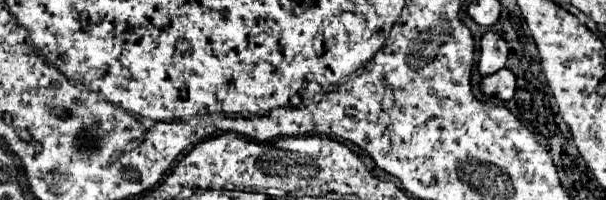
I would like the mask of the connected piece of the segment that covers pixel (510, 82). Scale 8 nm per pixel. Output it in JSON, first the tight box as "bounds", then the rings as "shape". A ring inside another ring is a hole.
{"bounds":[481,68,515,100],"shape":[[[501,68],[491,76],[481,80],[481,90],[487,96],[497,96],[501,100],[511,100],[515,94],[515,74],[509,68]]]}

